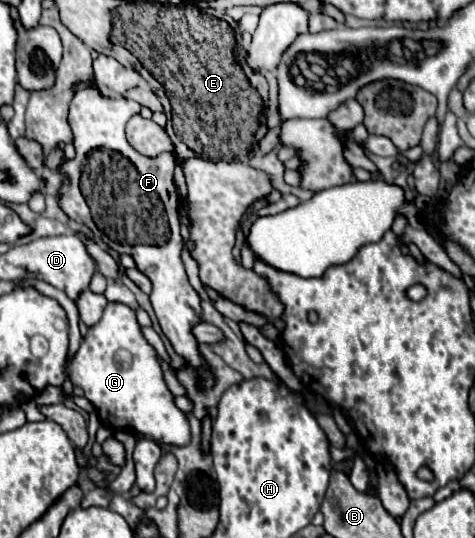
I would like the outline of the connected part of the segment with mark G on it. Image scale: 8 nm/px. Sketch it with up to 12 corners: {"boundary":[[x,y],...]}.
{"boundary":[[112,302],[66,374],[108,430],[188,444],[136,314]]}

